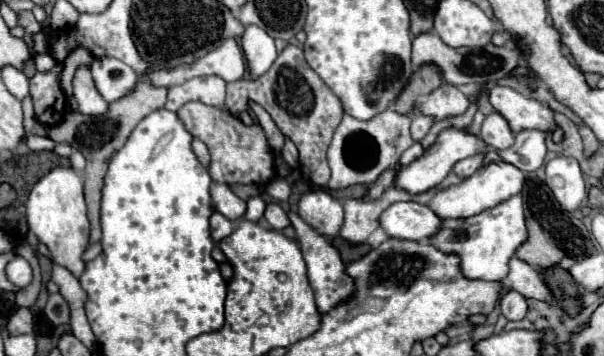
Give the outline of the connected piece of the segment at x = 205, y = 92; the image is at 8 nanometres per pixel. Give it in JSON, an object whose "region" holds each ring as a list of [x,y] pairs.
{"region":[[[210,75],[210,77],[196,77],[182,85],[168,89],[166,109],[178,111],[184,103],[200,101],[218,109],[224,109],[224,97],[226,97],[226,81]]]}

